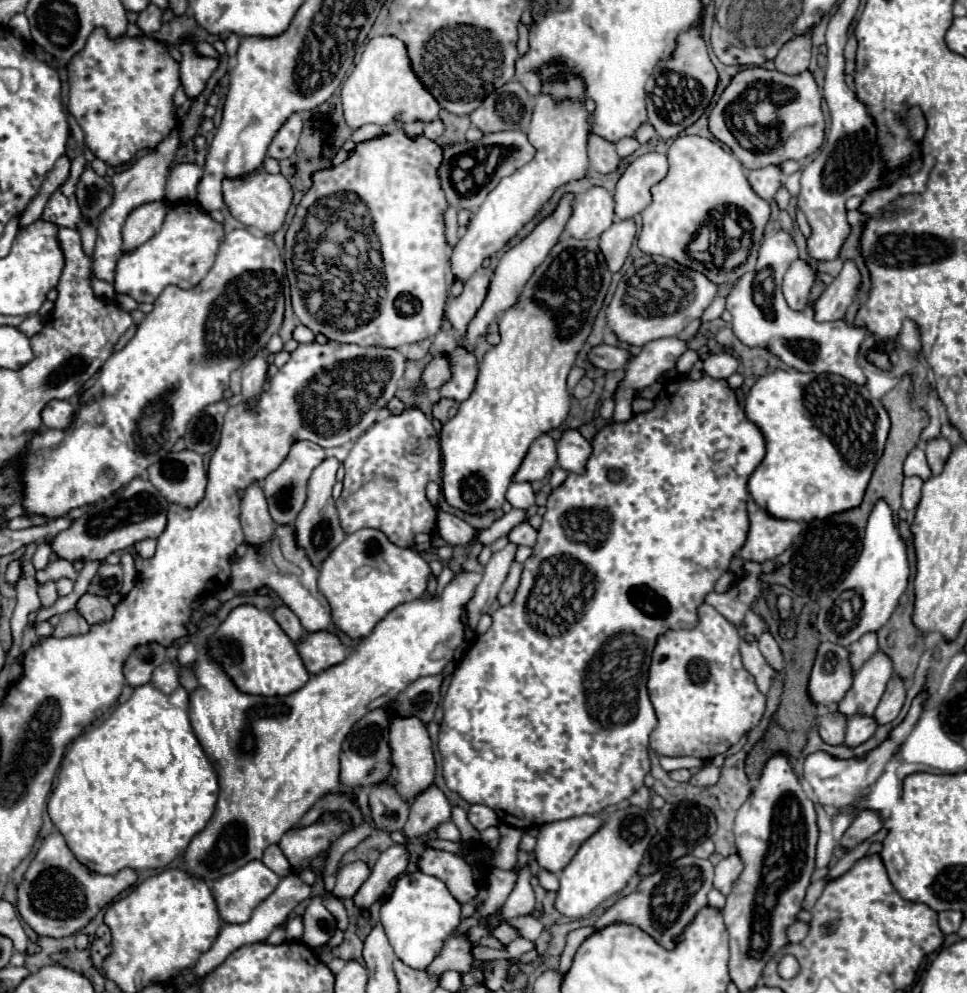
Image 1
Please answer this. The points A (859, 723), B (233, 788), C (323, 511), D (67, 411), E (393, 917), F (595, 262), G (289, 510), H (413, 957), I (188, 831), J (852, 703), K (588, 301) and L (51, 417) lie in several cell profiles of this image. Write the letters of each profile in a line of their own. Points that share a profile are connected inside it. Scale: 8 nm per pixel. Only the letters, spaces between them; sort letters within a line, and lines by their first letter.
A
B
C
D L
E H
F K
G
I
J

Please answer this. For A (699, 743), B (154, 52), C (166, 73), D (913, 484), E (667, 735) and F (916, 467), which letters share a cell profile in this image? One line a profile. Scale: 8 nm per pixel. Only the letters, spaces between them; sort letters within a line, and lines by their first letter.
A E
B C
D
F

